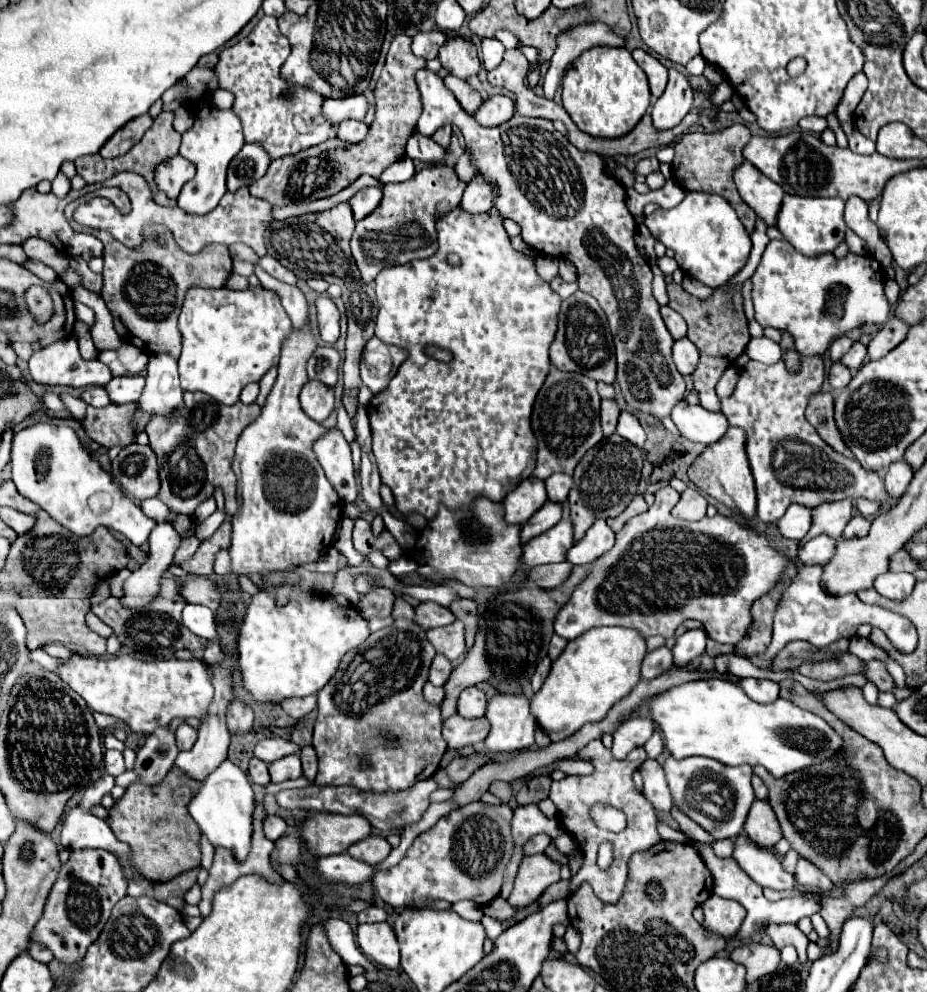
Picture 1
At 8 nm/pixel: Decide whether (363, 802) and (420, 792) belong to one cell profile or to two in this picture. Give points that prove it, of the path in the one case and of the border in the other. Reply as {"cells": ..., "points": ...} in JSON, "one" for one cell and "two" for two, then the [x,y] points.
{"cells":"one","points":[[392,800]]}

